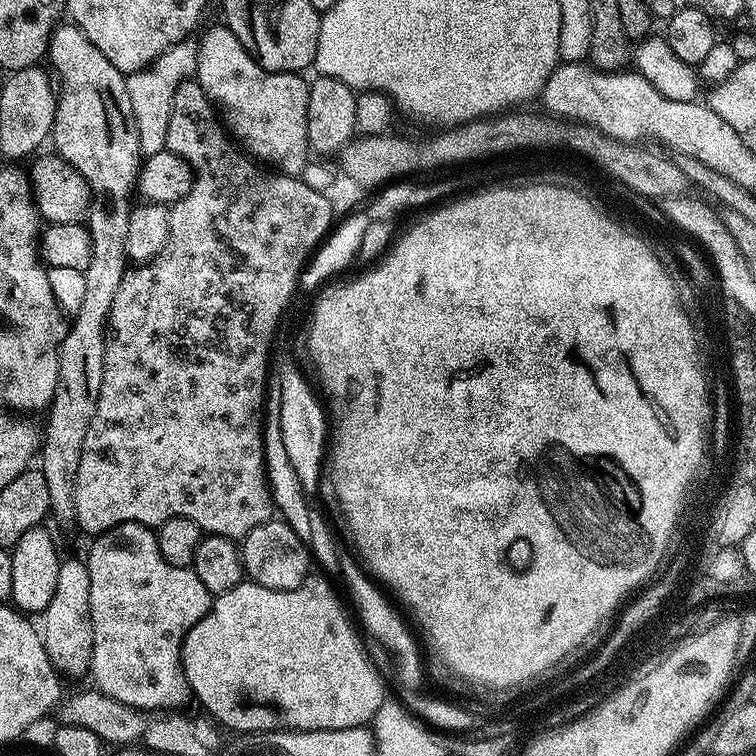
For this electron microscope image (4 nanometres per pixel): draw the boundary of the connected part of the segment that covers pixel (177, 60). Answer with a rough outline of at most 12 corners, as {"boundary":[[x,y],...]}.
{"boundary":[[179,40],[127,73],[145,157],[167,149],[174,90],[196,74],[197,41]]}

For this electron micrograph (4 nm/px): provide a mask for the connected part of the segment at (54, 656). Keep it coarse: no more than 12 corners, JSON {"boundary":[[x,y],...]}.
{"boundary":[[61,559],[42,620],[52,665],[87,677],[94,654],[90,570]]}

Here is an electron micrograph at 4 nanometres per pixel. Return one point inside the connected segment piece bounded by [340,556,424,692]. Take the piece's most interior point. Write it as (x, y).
(379, 618)

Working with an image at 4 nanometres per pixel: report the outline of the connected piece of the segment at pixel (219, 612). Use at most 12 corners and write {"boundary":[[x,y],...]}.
{"boundary":[[313,575],[241,582],[186,634],[243,734],[362,728],[384,680]]}

